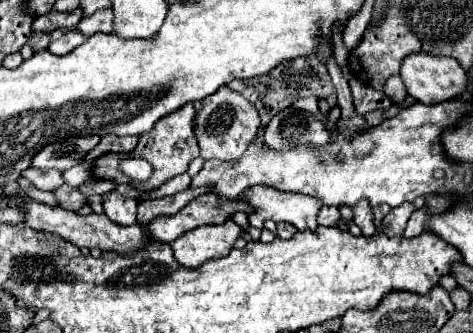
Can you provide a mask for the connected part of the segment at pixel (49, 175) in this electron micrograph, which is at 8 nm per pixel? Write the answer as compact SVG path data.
M29 167L29 169L23 171L21 175L27 177L27 179L29 179L37 189L41 189L41 191L53 191L53 189L57 189L59 185L63 185L63 177L61 177L61 173L55 171L55 169L41 171L41 169Z

